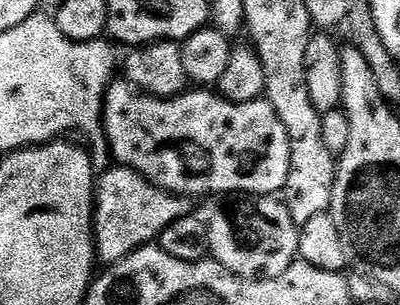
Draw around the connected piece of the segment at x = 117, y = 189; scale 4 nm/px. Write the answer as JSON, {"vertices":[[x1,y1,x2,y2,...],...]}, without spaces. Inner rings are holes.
{"vertices":[[115,166,107,180,97,184,97,203,93,208,93,228,100,245,112,240,116,257,122,258,128,252,150,245,175,220,192,211,186,195,168,192,148,182,139,172,126,166]]}

